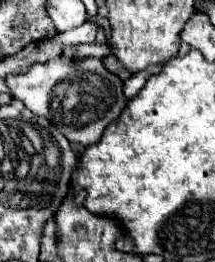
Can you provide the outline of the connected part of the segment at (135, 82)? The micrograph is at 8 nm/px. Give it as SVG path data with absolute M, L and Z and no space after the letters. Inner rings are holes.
M153 65L148 67L148 69L144 69L144 71L138 71L138 73L134 73L126 83L124 83L124 95L128 97L128 99L132 99L142 87L144 87L144 83L146 83L146 79L150 77L150 75L158 74L162 70L162 65Z

